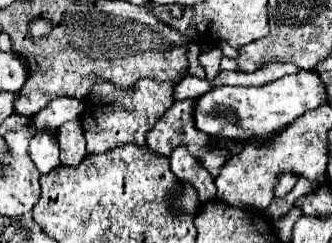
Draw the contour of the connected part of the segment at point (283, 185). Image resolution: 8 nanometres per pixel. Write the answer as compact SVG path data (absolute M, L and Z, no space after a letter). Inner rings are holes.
M281 173L281 175L277 177L277 185L275 185L273 193L275 193L275 195L287 195L287 191L293 187L295 181L297 181L295 175L291 175L291 173Z

